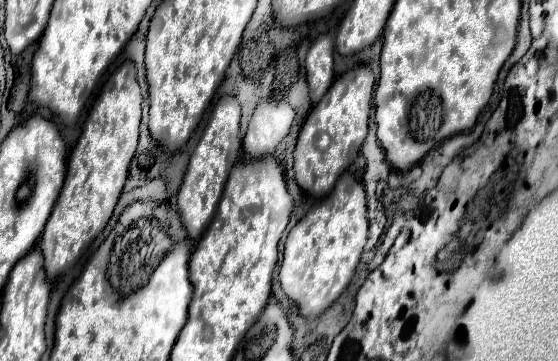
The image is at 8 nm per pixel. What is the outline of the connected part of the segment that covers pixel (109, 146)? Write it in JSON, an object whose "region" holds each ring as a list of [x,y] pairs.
{"region":[[[124,61],[122,67],[104,83],[100,97],[84,123],[82,135],[68,159],[64,187],[50,219],[46,221],[40,249],[44,253],[44,269],[48,279],[56,279],[60,273],[72,267],[82,249],[96,239],[112,217],[114,205],[128,177],[128,165],[138,145],[140,105],[142,95],[136,81],[134,63]]]}

